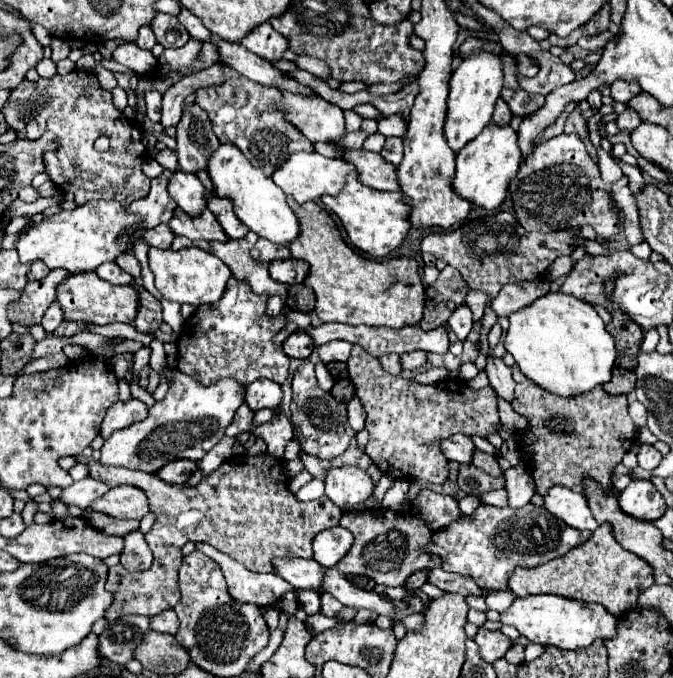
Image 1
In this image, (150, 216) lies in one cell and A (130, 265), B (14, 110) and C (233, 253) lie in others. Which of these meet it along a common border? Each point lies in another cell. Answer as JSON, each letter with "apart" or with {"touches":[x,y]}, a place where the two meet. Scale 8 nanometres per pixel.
{"A":"apart","B":{"touches":[143,196]},"C":"apart"}

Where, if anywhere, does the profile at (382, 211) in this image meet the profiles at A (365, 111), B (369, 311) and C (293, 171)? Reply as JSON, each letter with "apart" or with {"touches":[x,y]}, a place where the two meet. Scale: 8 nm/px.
{"A":"apart","B":{"touches":[347,239]},"C":{"touches":[341,190]}}

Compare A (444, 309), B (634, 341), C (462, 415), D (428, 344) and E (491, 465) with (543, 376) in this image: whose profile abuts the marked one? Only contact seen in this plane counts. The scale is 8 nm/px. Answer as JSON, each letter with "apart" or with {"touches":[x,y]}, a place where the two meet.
{"A":"apart","B":{"touches":[614,344]},"C":"apart","D":"apart","E":"apart"}

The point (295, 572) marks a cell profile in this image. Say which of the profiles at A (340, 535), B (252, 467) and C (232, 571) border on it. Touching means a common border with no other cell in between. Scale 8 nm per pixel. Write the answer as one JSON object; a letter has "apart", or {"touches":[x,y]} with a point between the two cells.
{"A":{"touches":[319,562]},"B":{"touches":[288,557]},"C":{"touches":[285,579]}}

